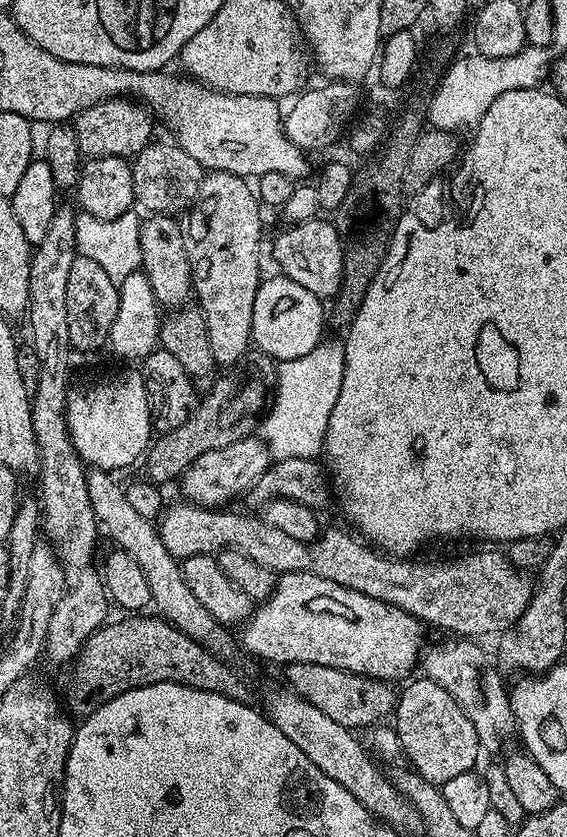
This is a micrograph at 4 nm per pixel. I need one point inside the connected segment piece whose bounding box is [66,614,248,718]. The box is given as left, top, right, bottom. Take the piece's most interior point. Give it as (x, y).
(142, 650)

